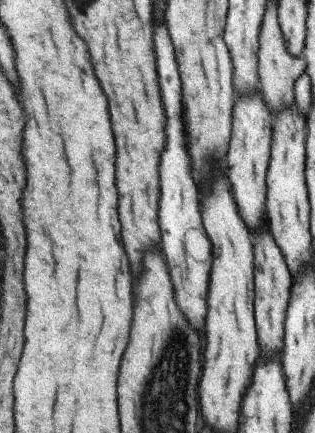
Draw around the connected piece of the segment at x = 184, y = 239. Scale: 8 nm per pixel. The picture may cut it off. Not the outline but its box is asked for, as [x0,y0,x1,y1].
[154,26,210,334]

